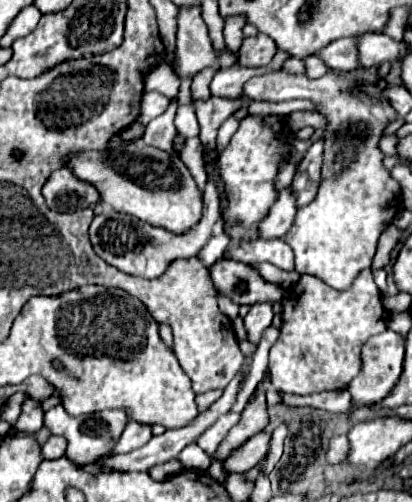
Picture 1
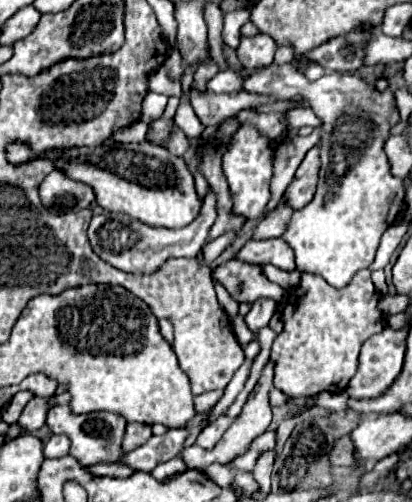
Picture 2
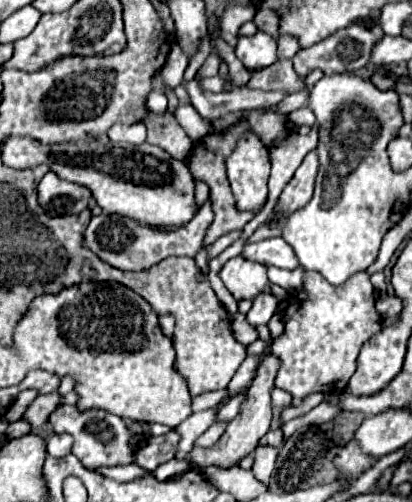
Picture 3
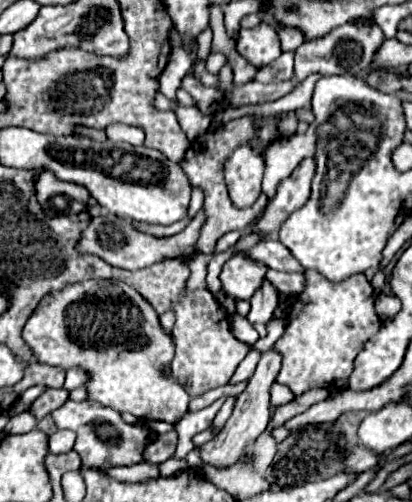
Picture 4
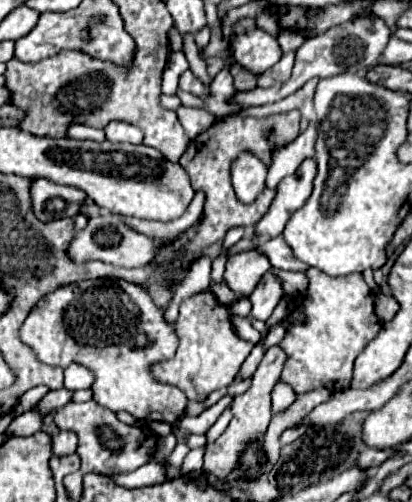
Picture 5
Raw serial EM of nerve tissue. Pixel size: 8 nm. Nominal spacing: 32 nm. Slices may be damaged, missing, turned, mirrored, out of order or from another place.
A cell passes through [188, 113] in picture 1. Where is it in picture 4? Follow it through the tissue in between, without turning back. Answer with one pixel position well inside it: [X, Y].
[194, 125]

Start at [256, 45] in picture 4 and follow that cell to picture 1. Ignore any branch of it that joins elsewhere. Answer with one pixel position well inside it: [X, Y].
[256, 52]

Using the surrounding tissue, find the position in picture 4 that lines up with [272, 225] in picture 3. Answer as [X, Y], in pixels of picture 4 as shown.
[268, 227]

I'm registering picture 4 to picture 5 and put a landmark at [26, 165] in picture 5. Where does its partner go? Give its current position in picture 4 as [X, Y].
[27, 161]

